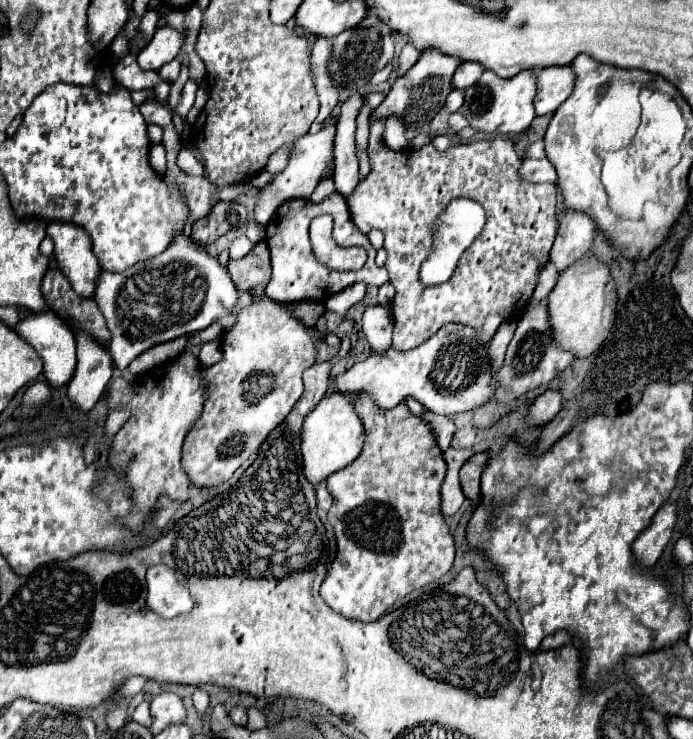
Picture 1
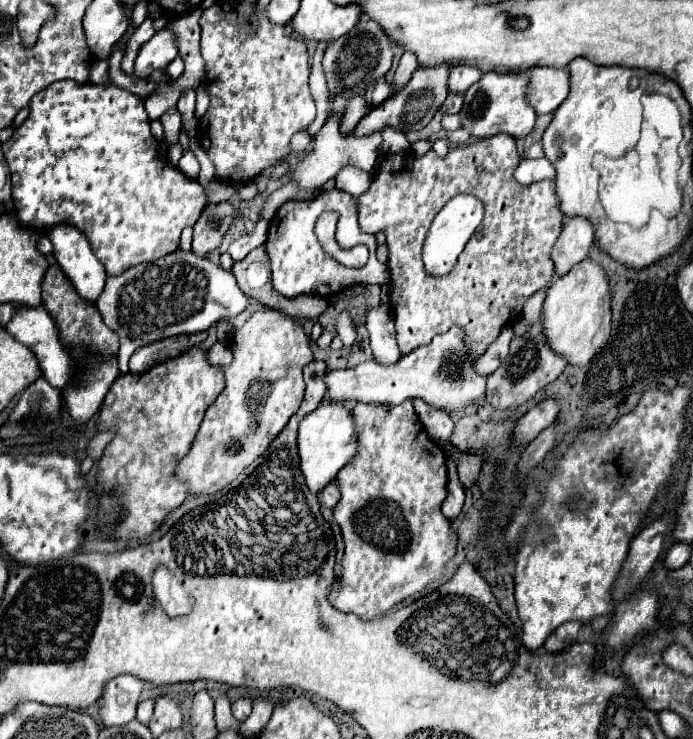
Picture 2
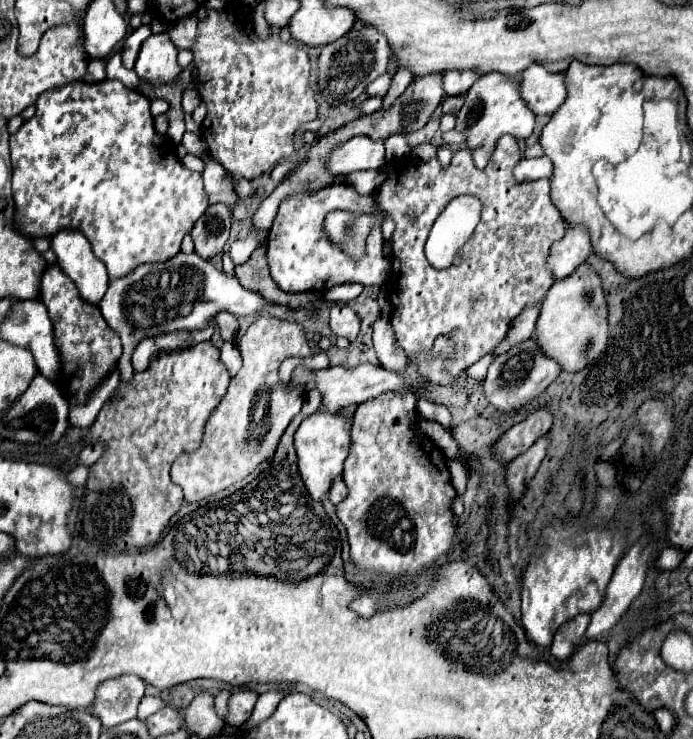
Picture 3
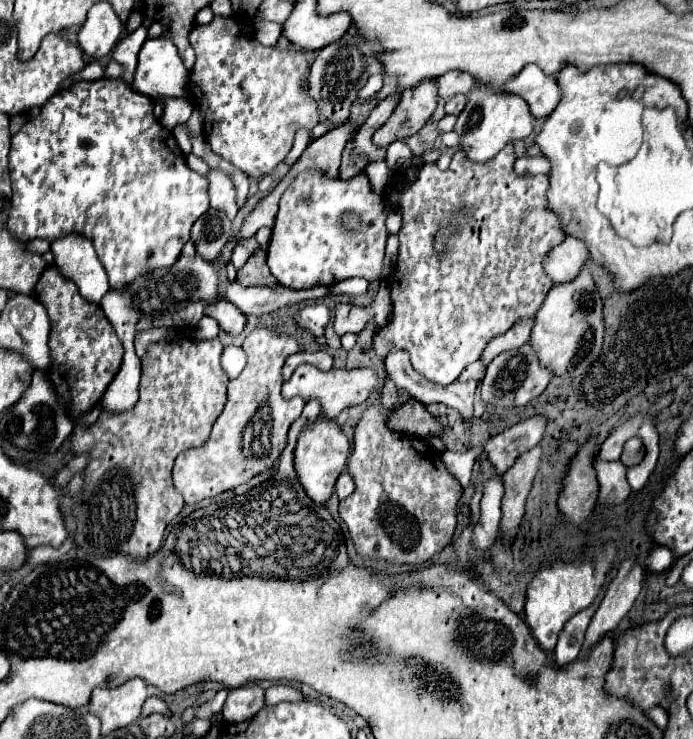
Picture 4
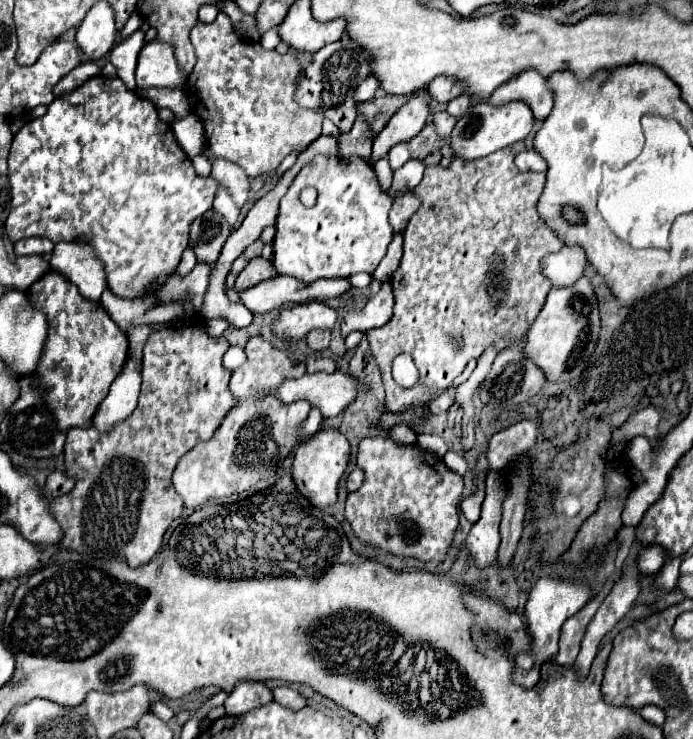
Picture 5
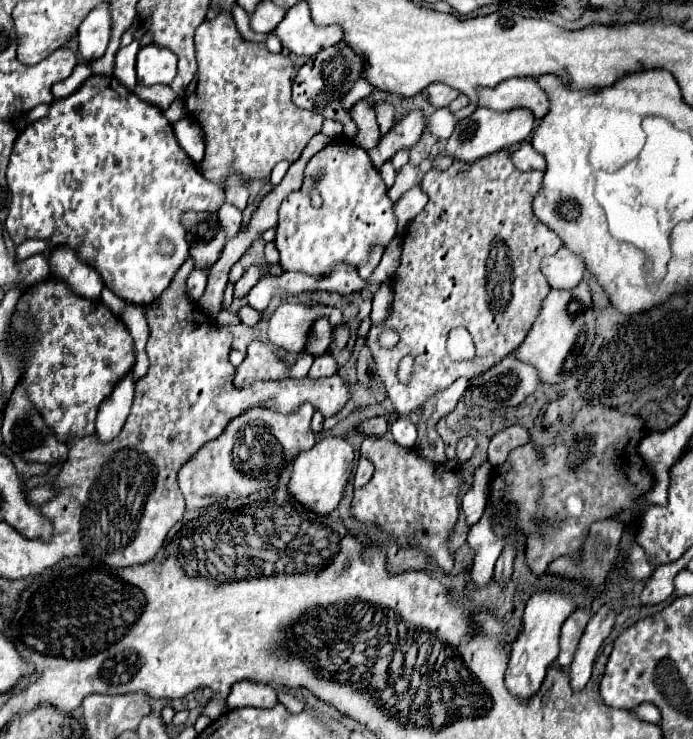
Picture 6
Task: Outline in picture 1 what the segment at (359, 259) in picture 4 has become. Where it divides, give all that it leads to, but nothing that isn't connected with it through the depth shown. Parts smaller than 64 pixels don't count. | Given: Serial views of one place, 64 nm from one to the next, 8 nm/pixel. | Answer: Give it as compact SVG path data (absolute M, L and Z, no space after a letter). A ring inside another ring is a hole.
M332 194L330 198L314 204L310 200L288 200L284 202L276 216L272 218L272 224L266 226L266 244L270 248L272 256L272 276L270 282L266 284L264 292L270 300L276 304L296 304L296 302L318 302L326 304L328 298L332 298L336 292L352 286L354 282L364 282L366 285L380 287L384 282L388 282L388 272L386 268L376 266L374 256L376 250L364 240L364 234L352 224L348 216L348 206L342 194ZM330 214L334 218L334 240L338 246L362 246L368 252L366 264L356 270L356 272L334 272L318 264L312 256L310 240L308 240L308 226L312 218Z

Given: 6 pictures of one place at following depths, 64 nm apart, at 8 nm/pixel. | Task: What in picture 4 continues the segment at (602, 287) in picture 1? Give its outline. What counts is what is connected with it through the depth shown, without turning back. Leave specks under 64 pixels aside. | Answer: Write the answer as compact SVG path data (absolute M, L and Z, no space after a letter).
M582 268L572 282L556 284L534 318L534 328L530 336L536 356L542 364L548 364L556 376L580 376L598 358L604 342L604 316L602 298L594 284L588 268Z

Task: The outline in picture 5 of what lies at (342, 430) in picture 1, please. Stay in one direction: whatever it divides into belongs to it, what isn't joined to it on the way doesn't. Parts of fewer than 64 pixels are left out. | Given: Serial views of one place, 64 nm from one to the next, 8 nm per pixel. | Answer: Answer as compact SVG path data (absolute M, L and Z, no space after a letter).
M322 426L314 436L306 438L294 452L294 464L292 464L292 478L298 486L298 490L316 506L326 508L336 502L336 488L340 484L340 478L346 472L346 466L350 462L350 444L336 428Z

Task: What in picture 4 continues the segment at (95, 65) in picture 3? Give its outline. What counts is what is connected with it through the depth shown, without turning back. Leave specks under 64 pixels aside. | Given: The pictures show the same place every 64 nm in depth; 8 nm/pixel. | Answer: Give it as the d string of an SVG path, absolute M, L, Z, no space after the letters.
M92 60L92 62L88 62L88 64L84 66L84 70L80 70L76 76L72 76L70 80L66 80L62 88L68 88L70 84L74 84L74 82L80 82L80 80L94 82L94 80L100 80L102 76L104 76L104 68L102 68L102 66L100 66L96 60Z

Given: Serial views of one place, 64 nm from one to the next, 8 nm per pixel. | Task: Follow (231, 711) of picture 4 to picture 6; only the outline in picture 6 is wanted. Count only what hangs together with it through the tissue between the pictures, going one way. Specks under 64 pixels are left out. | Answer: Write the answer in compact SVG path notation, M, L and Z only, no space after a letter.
M236 682L232 686L232 692L226 700L230 710L236 708L270 708L278 704L276 690L270 688L268 684L258 684L258 682Z

